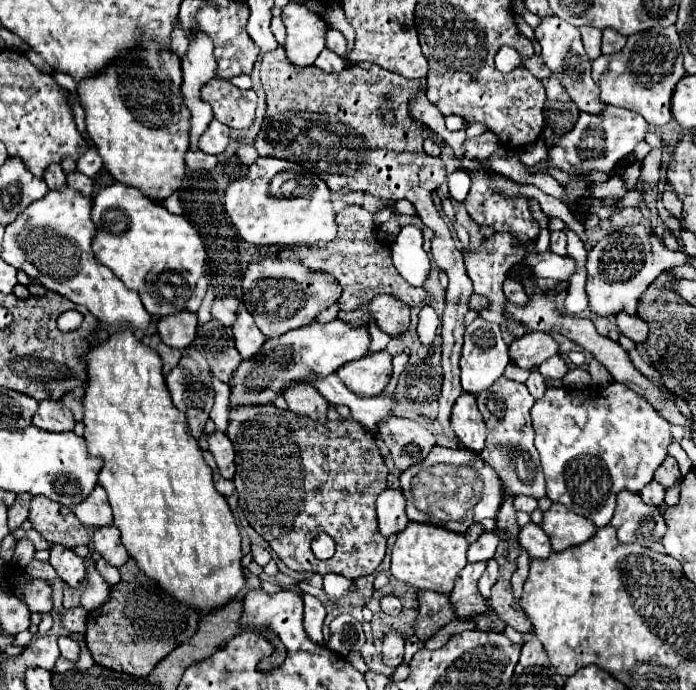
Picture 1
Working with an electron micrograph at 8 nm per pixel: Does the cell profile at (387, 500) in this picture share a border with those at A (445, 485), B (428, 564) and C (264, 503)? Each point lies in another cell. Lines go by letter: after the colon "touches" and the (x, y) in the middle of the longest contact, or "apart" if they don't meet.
A: touches (404, 505)
B: touches (402, 529)
C: touches (376, 514)

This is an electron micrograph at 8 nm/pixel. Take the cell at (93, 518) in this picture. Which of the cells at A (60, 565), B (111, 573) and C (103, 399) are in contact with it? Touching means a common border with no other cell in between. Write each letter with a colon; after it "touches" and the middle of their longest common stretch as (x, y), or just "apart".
A: apart
B: apart
C: touches (108, 501)

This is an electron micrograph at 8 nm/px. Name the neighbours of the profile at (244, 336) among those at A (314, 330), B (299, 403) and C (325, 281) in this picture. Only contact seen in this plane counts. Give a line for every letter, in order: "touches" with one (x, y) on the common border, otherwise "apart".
A: touches (259, 352)
B: apart
C: touches (254, 320)

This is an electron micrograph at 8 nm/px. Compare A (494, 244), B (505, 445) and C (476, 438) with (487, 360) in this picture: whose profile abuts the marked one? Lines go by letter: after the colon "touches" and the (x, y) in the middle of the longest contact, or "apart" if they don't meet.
A: touches (489, 320)
B: touches (489, 386)
C: touches (469, 393)

